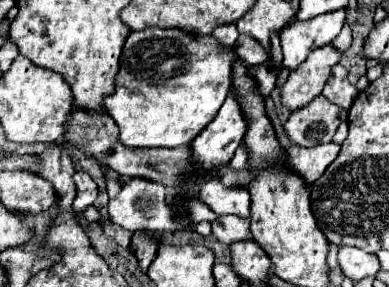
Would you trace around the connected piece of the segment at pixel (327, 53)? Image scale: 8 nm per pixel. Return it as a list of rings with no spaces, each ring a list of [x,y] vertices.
[[[321,47],[319,51],[311,51],[311,55],[289,73],[289,79],[281,87],[281,103],[289,109],[301,109],[321,95],[325,81],[331,75],[331,67],[341,61],[343,51],[329,47]]]

